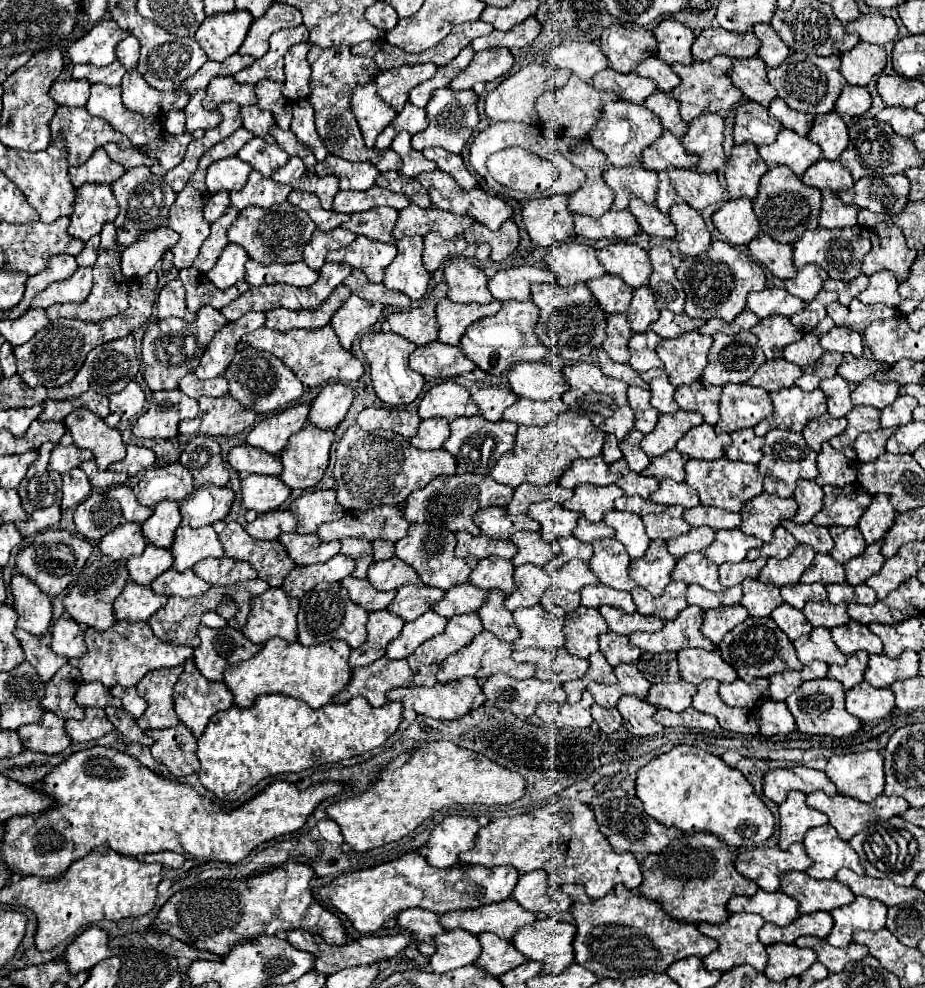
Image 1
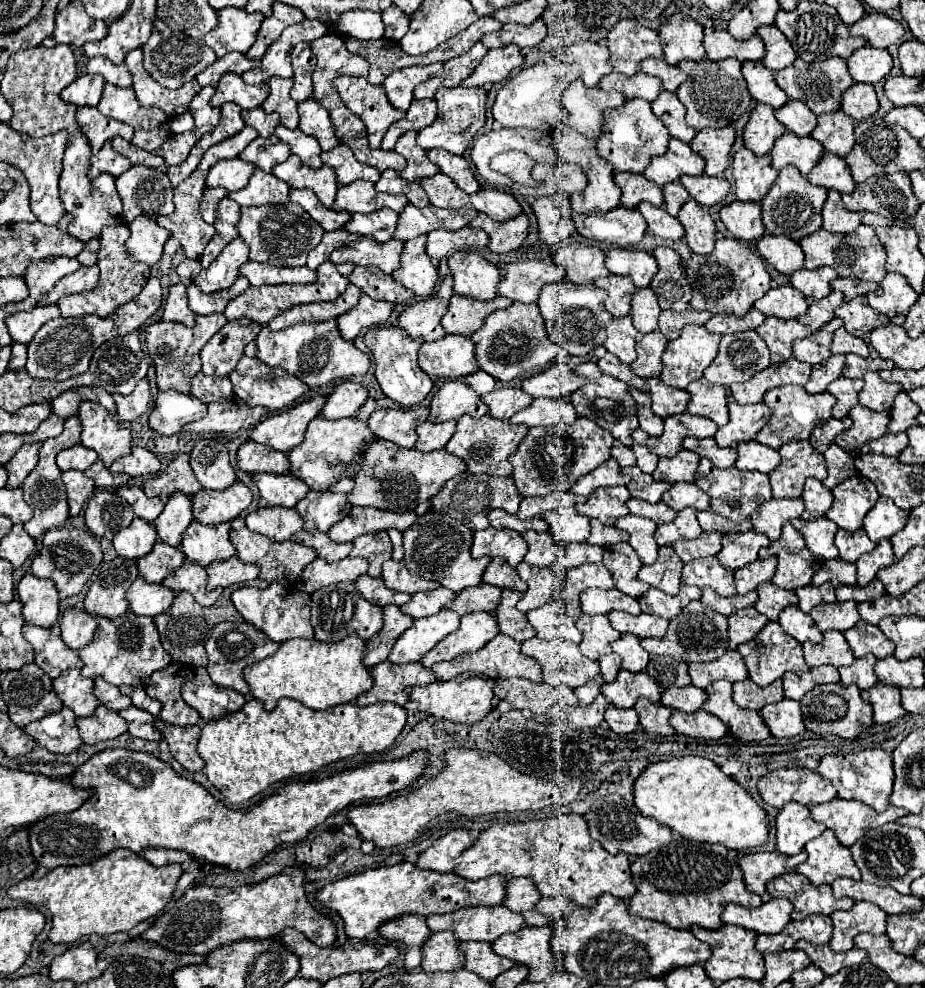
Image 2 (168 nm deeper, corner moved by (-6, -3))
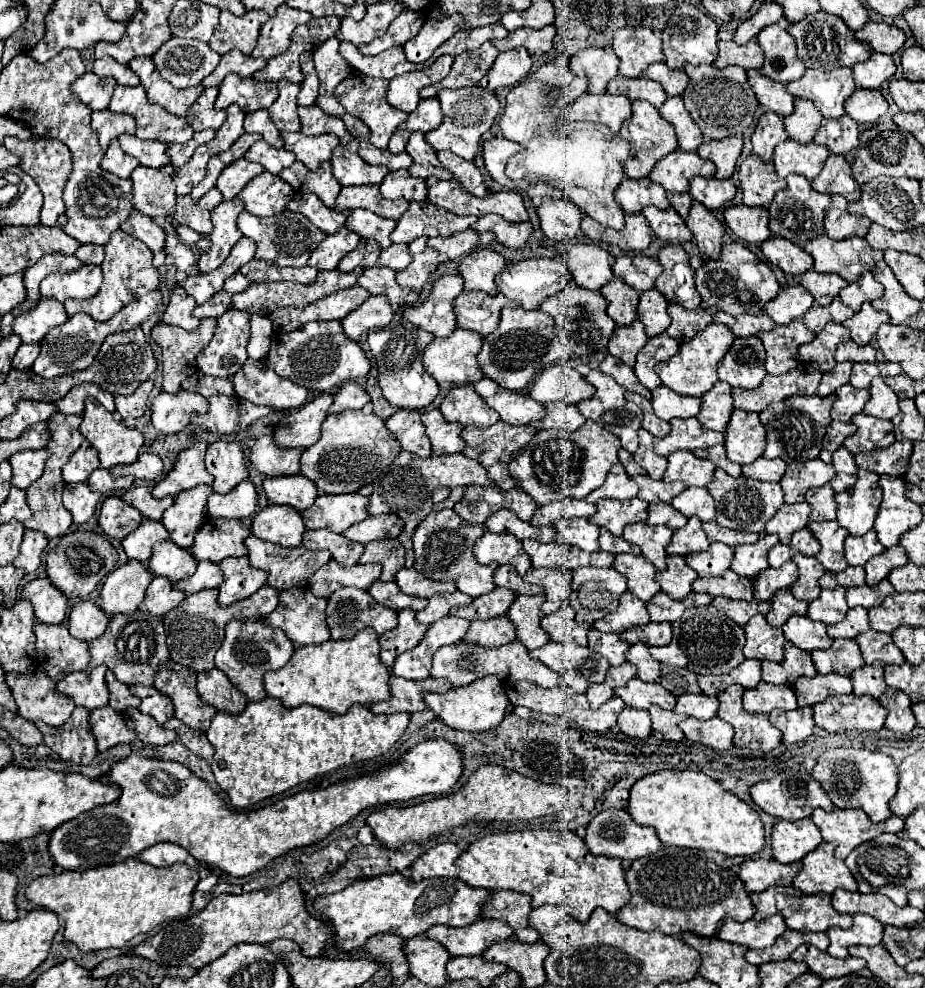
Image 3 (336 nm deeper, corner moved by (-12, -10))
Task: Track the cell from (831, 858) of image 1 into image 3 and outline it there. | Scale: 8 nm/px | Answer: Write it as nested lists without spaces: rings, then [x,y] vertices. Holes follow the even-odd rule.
[[[822,843],[802,859],[802,871],[794,879],[794,887],[806,895],[834,893],[836,889],[858,891],[858,883],[842,859],[834,857],[836,845]]]

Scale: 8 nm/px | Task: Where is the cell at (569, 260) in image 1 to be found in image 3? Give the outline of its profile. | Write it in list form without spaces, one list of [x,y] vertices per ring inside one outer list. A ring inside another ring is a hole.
[[[574,245],[568,253],[568,265],[576,285],[584,289],[598,291],[614,277],[610,269],[610,253],[598,245]]]

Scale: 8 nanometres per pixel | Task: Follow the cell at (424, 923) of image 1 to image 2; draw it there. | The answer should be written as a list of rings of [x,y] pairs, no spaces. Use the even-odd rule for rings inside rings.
[[[406,914],[406,916],[394,918],[386,924],[382,924],[378,928],[378,932],[380,932],[382,938],[386,938],[386,940],[398,944],[400,948],[404,948],[404,952],[406,952],[404,968],[406,970],[412,970],[412,968],[420,966],[420,962],[422,962],[422,944],[426,940],[426,936],[430,934],[424,916]]]

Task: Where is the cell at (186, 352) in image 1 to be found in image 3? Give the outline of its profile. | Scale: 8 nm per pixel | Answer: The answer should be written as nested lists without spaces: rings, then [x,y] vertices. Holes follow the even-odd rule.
[[[206,317],[200,321],[200,327],[196,331],[184,331],[174,325],[160,323],[152,329],[152,339],[160,345],[162,349],[162,373],[164,373],[164,391],[168,393],[178,393],[182,391],[182,381],[188,379],[192,373],[196,373],[196,357],[202,353],[202,349],[208,345],[208,341],[214,337],[216,331],[216,319]]]

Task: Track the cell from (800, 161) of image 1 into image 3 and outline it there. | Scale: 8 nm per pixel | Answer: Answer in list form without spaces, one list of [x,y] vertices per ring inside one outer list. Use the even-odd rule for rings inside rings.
[[[788,139],[776,147],[772,161],[774,161],[776,173],[780,177],[798,173],[812,181],[824,167],[828,155],[830,155],[830,151],[822,145],[816,145],[816,143],[800,145],[800,143]]]

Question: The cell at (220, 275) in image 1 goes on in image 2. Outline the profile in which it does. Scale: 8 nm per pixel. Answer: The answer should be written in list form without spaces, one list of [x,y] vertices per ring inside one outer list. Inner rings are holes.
[[[234,238],[230,244],[226,244],[220,256],[198,274],[198,278],[192,278],[192,284],[206,294],[230,288],[238,278],[238,268],[246,260],[248,260],[248,246],[244,244],[242,238]]]

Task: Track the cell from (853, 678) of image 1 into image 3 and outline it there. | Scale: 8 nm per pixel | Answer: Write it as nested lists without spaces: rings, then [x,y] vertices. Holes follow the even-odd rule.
[[[872,663],[856,669],[850,675],[854,685],[854,695],[872,695],[874,699],[878,699],[886,691],[882,671],[884,671],[884,663]]]

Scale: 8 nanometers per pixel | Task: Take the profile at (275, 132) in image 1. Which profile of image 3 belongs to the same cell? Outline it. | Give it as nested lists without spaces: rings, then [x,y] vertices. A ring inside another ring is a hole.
[[[284,133],[284,149],[292,151],[300,163],[316,171],[320,163],[332,159],[334,147],[340,143],[336,135],[318,135],[308,137],[304,133]]]

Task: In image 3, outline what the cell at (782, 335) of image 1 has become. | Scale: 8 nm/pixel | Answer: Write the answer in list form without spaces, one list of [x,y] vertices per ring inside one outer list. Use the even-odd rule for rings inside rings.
[[[792,321],[788,325],[776,325],[772,331],[760,331],[758,337],[766,349],[766,371],[770,375],[784,375],[800,365],[798,347],[810,343],[816,335],[802,321]]]

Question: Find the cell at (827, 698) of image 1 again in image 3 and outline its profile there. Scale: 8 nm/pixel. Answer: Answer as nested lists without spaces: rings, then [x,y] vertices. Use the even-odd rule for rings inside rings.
[[[832,695],[816,705],[814,721],[828,733],[840,731],[880,731],[884,727],[886,709],[868,695]]]

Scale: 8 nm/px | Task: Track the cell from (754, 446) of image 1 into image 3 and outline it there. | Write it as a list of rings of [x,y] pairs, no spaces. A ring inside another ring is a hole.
[[[758,457],[754,463],[742,467],[744,477],[758,479],[758,481],[770,481],[770,483],[780,481],[784,471],[786,471],[786,463],[782,459],[766,459],[766,457]]]

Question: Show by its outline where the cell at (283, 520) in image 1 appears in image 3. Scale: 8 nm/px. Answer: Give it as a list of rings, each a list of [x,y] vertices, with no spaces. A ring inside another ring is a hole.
[[[270,505],[252,521],[252,535],[284,547],[298,547],[304,531],[302,515],[288,505]]]

